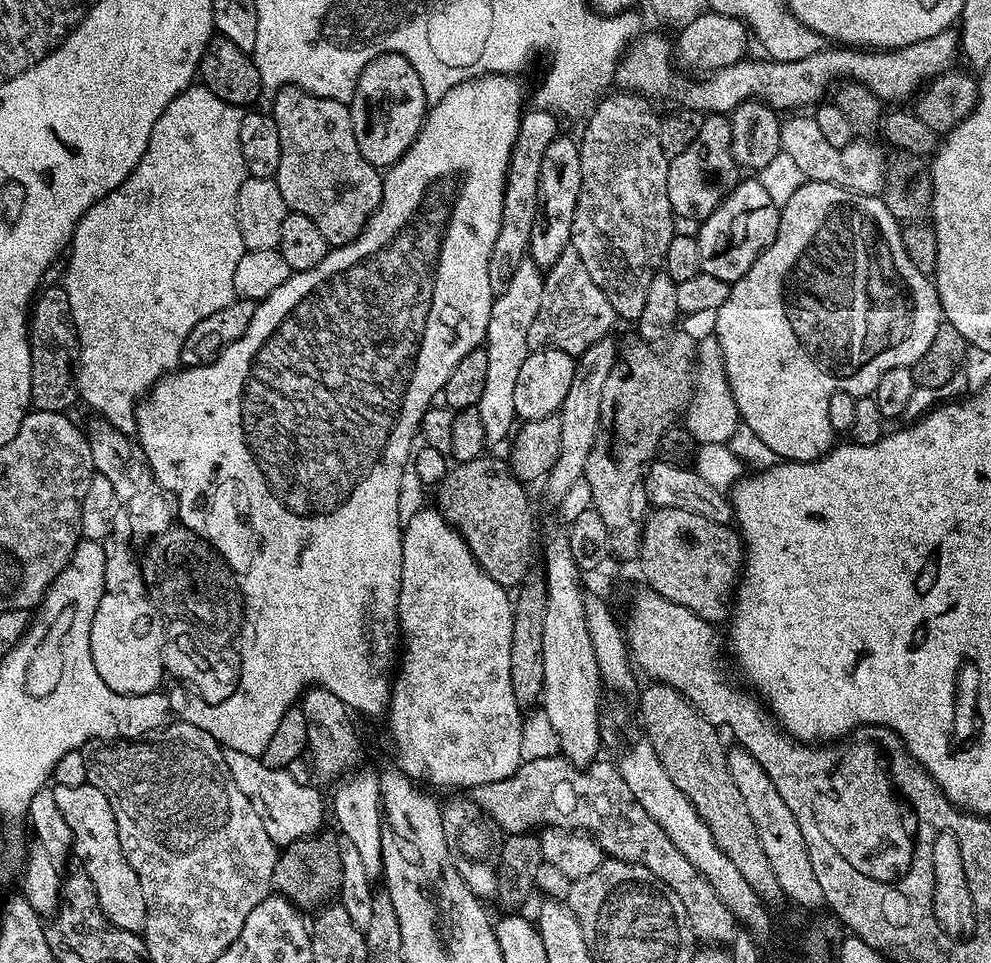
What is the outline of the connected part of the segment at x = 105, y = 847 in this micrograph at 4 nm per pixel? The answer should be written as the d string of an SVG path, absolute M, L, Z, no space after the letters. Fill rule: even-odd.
M87 783L82 786L62 786L52 788L54 802L62 810L62 818L70 828L72 852L82 862L84 873L94 882L94 894L100 903L102 914L114 926L127 932L143 933L146 926L146 898L142 898L142 886L138 874L126 862L122 854L122 842L118 842L118 822L114 822L114 810L102 790Z

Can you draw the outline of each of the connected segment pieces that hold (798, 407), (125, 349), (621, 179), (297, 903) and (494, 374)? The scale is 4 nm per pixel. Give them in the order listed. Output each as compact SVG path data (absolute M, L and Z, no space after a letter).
M817 180L805 182L794 193L794 198L790 198L790 202L786 202L780 208L780 225L778 226L778 234L774 238L774 242L756 259L754 266L750 266L750 270L746 270L744 277L741 280L735 281L729 287L726 302L722 302L722 306L716 309L716 331L714 335L718 338L718 346L722 346L722 358L726 362L726 378L730 382L730 390L734 394L734 402L740 411L741 421L748 424L750 430L754 430L754 434L758 434L758 438L762 438L762 442L766 442L766 446L770 446L770 450L774 450L774 454L781 461L799 462L801 460L820 459L834 444L834 441L832 441L832 416L828 413L832 408L832 395L835 392L845 392L846 395L852 396L851 398L872 396L878 386L878 381L882 379L882 374L886 374L886 370L911 368L914 362L918 362L918 358L922 358L922 354L926 354L926 349L930 347L934 334L938 334L938 326L942 322L942 313L940 311L941 293L937 292L935 283L929 277L924 276L922 270L918 270L918 266L914 266L914 262L910 262L910 254L906 254L906 246L902 246L901 227L901 221L893 218L890 210L885 206L880 196L867 196L861 192L851 192L849 188L839 188L833 184L818 182Z
M193 83L185 92L178 94L170 106L166 106L164 113L154 122L154 126L148 132L148 145L146 154L138 162L138 166L110 194L106 194L78 222L78 226L72 235L70 251L67 253L68 265L64 268L64 280L62 287L70 296L70 314L74 318L74 326L80 343L80 359L78 361L78 396L81 401L85 400L93 408L95 415L110 422L115 428L124 430L133 423L137 401L147 393L148 389L157 380L167 376L180 364L180 351L183 343L190 335L190 330L197 326L202 318L225 309L238 299L234 290L234 269L245 252L242 242L242 230L236 217L236 199L240 188L248 179L248 167L244 165L242 158L242 146L238 142L238 130L244 117L245 109L235 104L222 102L218 94L214 94L203 83Z
M616 90L613 96L606 96L591 109L584 137L578 140L582 190L578 194L578 206L574 206L570 247L578 250L578 258L582 266L586 266L586 274L590 274L590 278L594 278L594 286L606 294L606 302L610 302L617 317L621 321L636 322L646 306L646 290L650 290L650 282L661 271L664 255L674 235L674 213L670 194L666 194L670 158L662 154L662 142L658 138L660 116L648 105L651 104L649 97L627 90Z
M321 830L315 836L307 836L279 849L274 862L272 892L285 896L292 905L301 910L319 910L340 895L342 886L342 854L340 840Z
M530 258L518 262L518 270L514 270L514 278L510 278L510 286L504 292L495 293L490 310L488 333L483 347L486 350L486 386L482 390L482 398L476 405L478 414L482 414L482 427L486 430L488 444L500 444L513 435L514 425L518 417L514 408L514 386L517 385L518 370L526 361L530 351L528 335L530 322L538 314L538 306L542 306L542 290L545 273Z

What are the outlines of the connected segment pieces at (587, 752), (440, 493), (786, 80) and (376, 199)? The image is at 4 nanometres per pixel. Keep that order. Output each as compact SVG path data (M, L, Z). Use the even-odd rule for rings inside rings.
M567 535L552 536L544 544L544 573L542 579L546 590L546 618L542 621L542 668L544 670L544 690L540 693L539 703L542 711L550 718L554 731L558 734L560 752L571 764L587 766L601 755L600 739L600 667L594 654L594 646L590 642L590 630L586 622L586 591L580 585L582 573L570 554L570 542Z
M491 454L474 458L474 462L456 464L449 467L446 478L435 485L435 507L442 513L444 519L460 533L466 546L474 554L478 566L494 582L512 590L524 583L529 575L528 567L532 564L532 504L528 501L525 485L509 468L507 459Z
M949 30L934 34L934 38L926 38L922 42L914 42L905 48L893 48L891 50L859 50L852 46L826 46L818 54L810 54L810 58L801 58L799 62L778 62L767 58L751 60L745 58L734 62L725 68L717 68L715 72L707 73L701 84L688 84L680 92L679 103L685 108L693 108L705 114L731 114L739 104L745 100L760 100L763 104L783 110L804 110L807 104L816 106L829 95L830 89L843 78L853 84L866 86L881 102L888 100L892 106L900 106L903 100L911 101L919 93L928 81L944 72L953 71L957 67L956 59L962 56L959 31Z
M287 84L284 88L275 89L273 96L276 97L272 100L270 115L278 126L278 142L282 142L282 154L278 158L278 170L274 179L278 190L282 190L282 198L287 202L291 211L298 214L306 214L306 218L310 218L310 222L314 222L314 226L318 226L318 230L322 233L322 238L326 238L326 242L332 248L340 248L344 244L349 244L351 240L358 238L360 231L368 225L368 219L378 210L384 193L384 178L381 169L375 168L370 162L366 162L366 158L362 158L362 150L358 150L358 138L354 138L351 107L345 101L315 96L313 92L307 92L293 84Z

